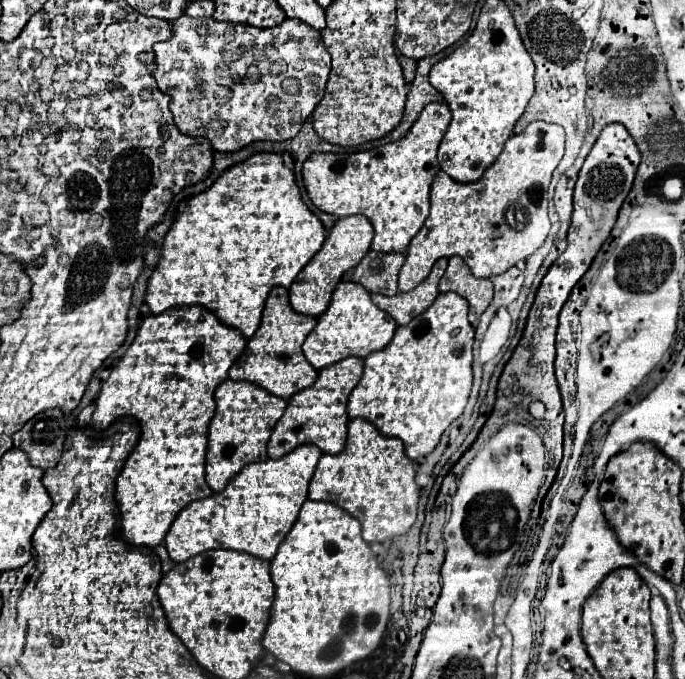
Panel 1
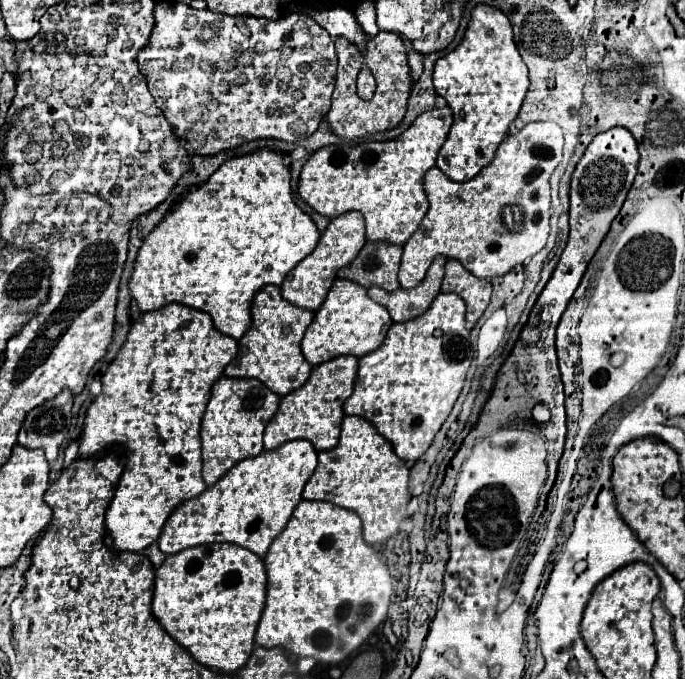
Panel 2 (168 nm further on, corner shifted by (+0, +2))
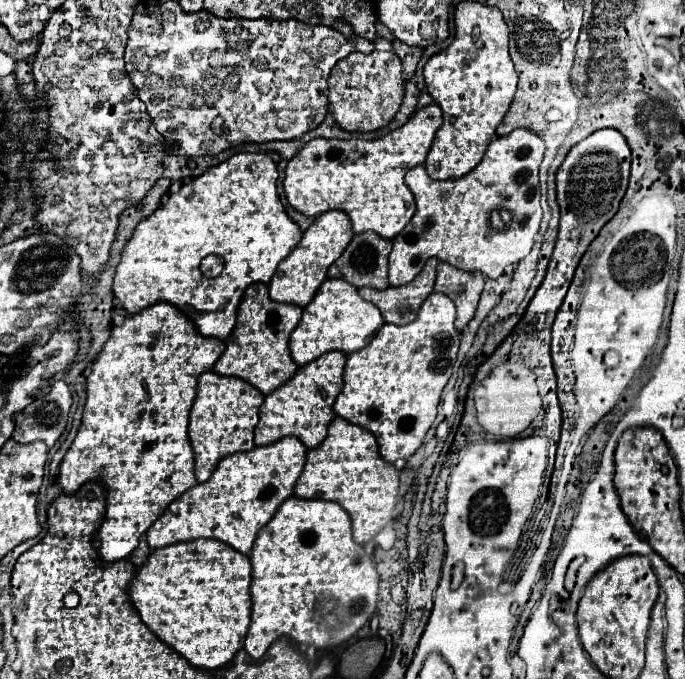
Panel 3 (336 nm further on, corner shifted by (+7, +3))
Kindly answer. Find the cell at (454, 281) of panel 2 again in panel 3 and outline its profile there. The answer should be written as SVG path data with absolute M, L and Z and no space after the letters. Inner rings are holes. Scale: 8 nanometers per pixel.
M446 262L438 264L434 292L442 292L454 302L458 312L456 330L462 330L474 318L482 288L484 288L482 272L462 272Z

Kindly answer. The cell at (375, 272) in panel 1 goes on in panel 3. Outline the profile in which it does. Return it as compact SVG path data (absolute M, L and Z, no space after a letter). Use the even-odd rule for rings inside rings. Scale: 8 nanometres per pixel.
M376 232L354 234L342 256L330 266L328 278L344 278L356 288L388 288L388 254L392 242Z

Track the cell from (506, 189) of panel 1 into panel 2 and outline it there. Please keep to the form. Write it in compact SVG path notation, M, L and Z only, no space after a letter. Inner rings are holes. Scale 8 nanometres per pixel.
M529 123L517 135L507 135L495 153L495 159L485 169L481 169L481 173L477 173L477 177L473 177L471 181L455 183L449 177L445 177L437 167L431 167L423 179L423 187L429 199L429 211L419 229L403 247L403 259L399 267L401 287L411 289L417 283L421 283L429 265L439 253L461 261L461 265L479 279L493 279L505 275L515 265L521 265L527 259L531 259L547 243L551 217L549 179L555 167L561 163L561 157L561 127L557 123Z

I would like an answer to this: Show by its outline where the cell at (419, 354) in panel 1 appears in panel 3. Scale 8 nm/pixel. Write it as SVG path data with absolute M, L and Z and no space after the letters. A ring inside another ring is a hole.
M432 292L422 304L414 322L406 326L384 324L370 340L370 344L346 356L348 360L344 368L344 386L334 402L334 412L346 418L350 424L358 424L370 430L376 436L380 456L390 464L394 464L398 458L410 458L422 446L422 440L436 418L440 394L452 374L452 364L456 362L460 344L460 332L454 328L454 318L454 302L446 294Z

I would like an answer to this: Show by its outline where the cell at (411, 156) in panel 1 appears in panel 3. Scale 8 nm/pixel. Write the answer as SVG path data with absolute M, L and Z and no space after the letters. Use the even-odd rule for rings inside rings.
M438 104L424 106L414 112L414 116L398 130L376 138L376 140L326 140L326 138L314 138L304 144L300 152L294 154L294 158L286 166L286 176L284 176L284 192L288 204L298 210L300 214L306 216L320 216L328 210L342 210L348 214L352 222L352 230L366 232L372 230L380 234L382 238L392 240L396 234L404 230L404 226L412 220L416 212L416 202L408 186L404 184L404 174L418 166L424 164L428 150L432 146L432 140L442 126L442 112Z

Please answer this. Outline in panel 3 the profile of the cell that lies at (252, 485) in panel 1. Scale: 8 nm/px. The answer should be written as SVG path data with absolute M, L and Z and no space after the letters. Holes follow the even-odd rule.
M284 436L268 446L256 446L250 452L224 456L206 482L180 494L148 528L146 540L150 548L162 548L194 538L216 538L234 550L248 554L258 530L268 524L278 506L292 496L304 462L306 446L294 436Z

